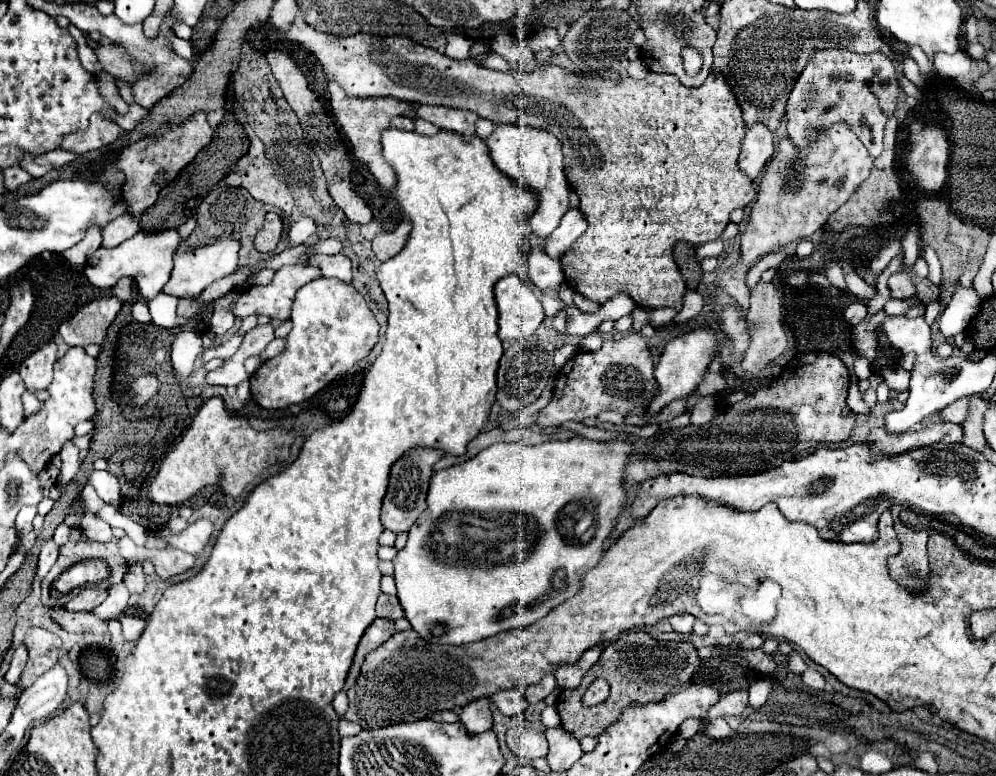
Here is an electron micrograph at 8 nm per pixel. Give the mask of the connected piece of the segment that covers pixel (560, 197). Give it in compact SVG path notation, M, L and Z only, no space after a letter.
M495 124L493 134L487 138L491 158L495 166L507 176L515 178L523 188L531 188L539 194L539 208L531 216L531 230L547 240L551 232L559 226L563 214L569 210L569 184L563 174L563 156L559 140L539 128L529 128L521 124Z

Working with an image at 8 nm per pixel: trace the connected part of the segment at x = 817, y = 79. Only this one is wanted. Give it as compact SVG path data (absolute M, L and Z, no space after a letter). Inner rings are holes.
M845 48L815 52L789 94L787 134L797 148L803 148L809 144L811 128L829 128L835 122L845 122L867 146L871 157L877 158L883 152L883 128L895 112L897 96L897 66L883 52L855 54Z

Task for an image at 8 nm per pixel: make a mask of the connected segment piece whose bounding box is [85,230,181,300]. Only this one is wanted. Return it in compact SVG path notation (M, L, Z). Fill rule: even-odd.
M165 230L157 234L147 234L147 232L137 232L133 238L125 240L117 248L99 248L91 258L85 268L85 276L89 278L91 284L97 288L111 288L123 276L131 276L137 280L141 294L145 300L153 300L163 286L169 282L169 274L173 270L173 252L177 250L181 238L177 230Z

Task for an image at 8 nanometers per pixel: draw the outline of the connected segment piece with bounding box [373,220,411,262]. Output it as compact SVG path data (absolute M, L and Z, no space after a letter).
M403 220L393 232L383 232L383 234L375 236L375 240L373 240L375 256L381 262L389 260L393 254L397 254L405 246L405 242L409 238L409 232L411 232L411 226L409 226L407 220Z

